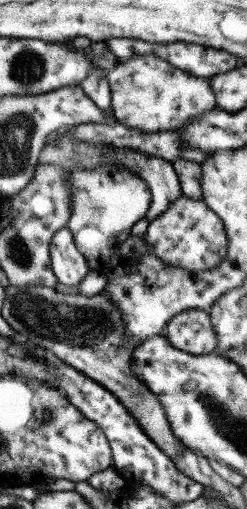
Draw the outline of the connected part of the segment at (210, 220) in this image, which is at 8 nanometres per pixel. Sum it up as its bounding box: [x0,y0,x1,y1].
[144,196,229,273]

